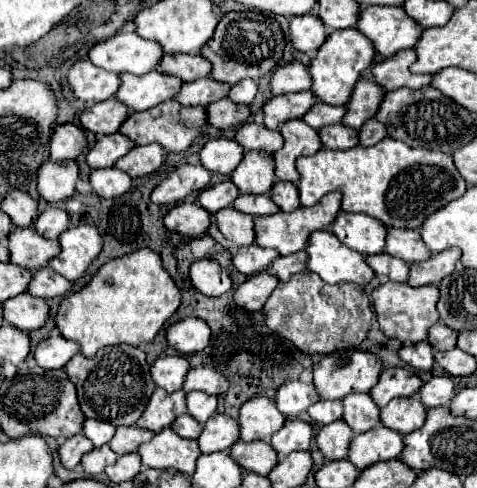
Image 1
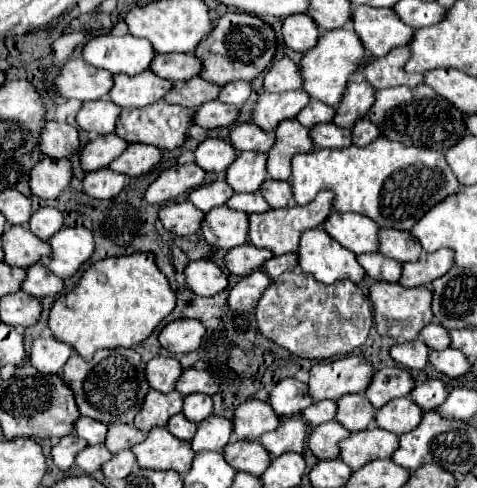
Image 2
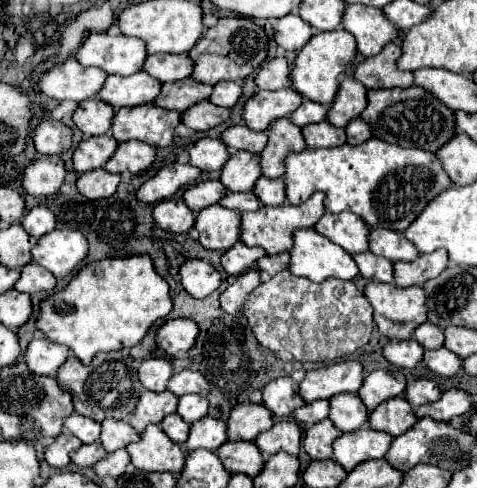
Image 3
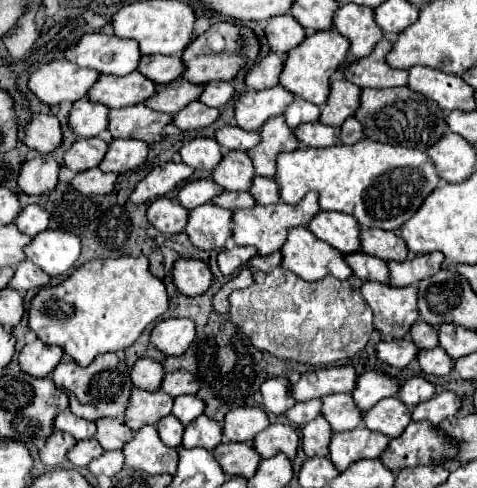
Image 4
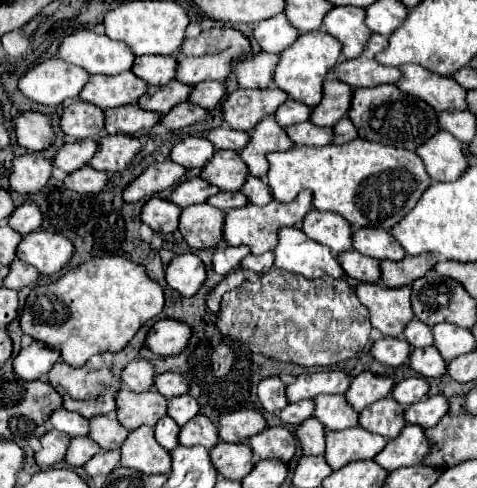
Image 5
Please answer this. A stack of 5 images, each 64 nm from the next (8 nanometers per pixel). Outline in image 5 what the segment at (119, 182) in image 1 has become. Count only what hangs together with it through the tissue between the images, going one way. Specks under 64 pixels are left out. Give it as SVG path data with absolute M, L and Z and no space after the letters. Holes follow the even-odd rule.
M86 166L86 168L80 168L76 172L72 172L66 180L64 180L66 188L74 190L74 192L80 192L80 194L96 194L96 192L102 192L108 184L108 174L106 172L100 172L100 170L94 170L92 166Z

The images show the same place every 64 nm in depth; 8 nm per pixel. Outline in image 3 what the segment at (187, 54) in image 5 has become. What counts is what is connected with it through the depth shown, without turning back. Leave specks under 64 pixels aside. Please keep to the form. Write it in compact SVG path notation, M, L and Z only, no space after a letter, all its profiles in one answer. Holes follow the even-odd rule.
M220 18L216 26L208 28L206 34L196 42L196 46L188 52L194 60L192 78L204 84L218 84L222 80L244 80L258 72L258 68L268 58L268 36L266 32L254 24L250 18ZM232 42L238 42L238 52Z

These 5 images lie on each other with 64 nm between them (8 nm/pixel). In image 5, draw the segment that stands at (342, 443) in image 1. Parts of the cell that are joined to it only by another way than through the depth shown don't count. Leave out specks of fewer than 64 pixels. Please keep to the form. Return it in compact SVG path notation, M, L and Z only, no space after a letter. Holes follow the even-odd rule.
M316 418L304 420L304 424L300 424L296 428L296 436L300 440L304 454L314 454L314 456L324 454L324 444L326 444L324 432L326 432L326 428Z

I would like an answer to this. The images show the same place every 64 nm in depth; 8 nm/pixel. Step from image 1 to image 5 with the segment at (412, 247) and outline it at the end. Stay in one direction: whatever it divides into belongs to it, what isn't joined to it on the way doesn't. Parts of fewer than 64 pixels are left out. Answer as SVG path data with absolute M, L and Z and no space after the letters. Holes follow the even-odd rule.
M380 228L354 230L354 250L378 260L402 260L406 252L396 244L396 238Z

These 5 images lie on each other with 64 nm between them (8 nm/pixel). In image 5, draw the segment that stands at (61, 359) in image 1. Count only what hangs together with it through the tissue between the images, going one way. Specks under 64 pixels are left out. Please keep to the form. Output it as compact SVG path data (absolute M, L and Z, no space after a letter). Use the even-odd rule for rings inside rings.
M32 342L22 348L14 358L14 372L24 380L38 380L50 372L50 368L60 360L60 352L40 342Z

